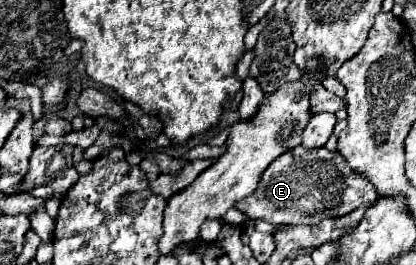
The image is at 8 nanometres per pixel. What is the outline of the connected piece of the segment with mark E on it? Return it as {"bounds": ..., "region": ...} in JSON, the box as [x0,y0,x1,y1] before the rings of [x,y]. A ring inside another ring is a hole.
{"bounds":[236,145,376,225],"region":[[[298,145],[272,161],[272,167],[260,179],[260,187],[248,199],[236,203],[236,209],[250,219],[264,219],[268,223],[318,225],[326,217],[342,217],[362,203],[372,203],[376,197],[376,187],[364,175],[350,171],[338,151],[328,151],[326,147],[304,149]]]}

